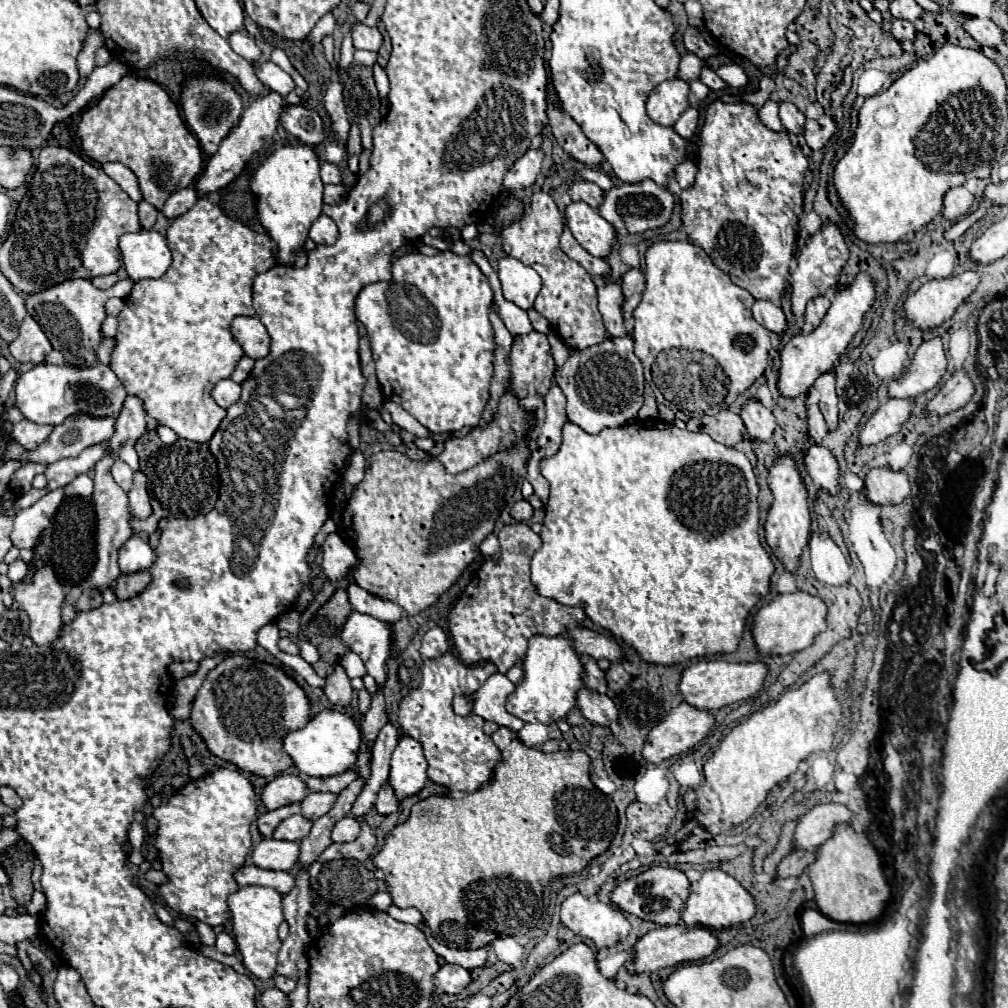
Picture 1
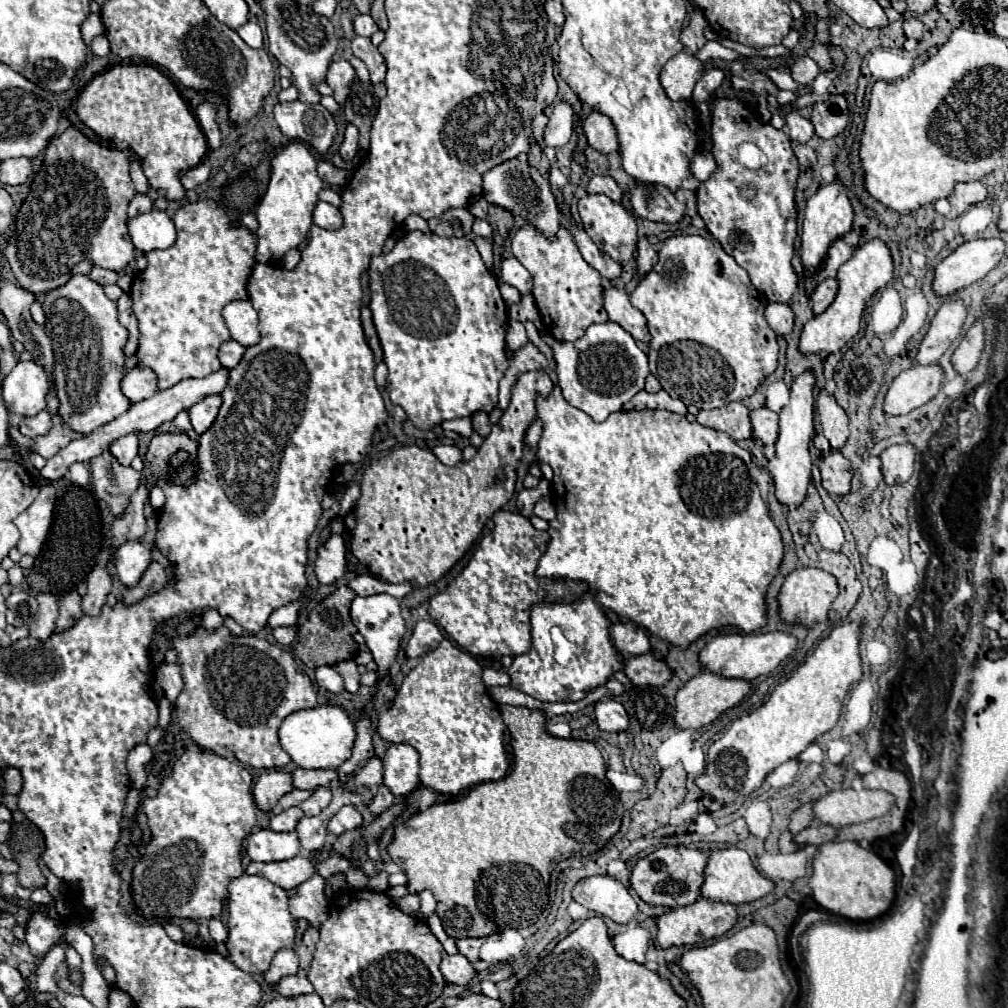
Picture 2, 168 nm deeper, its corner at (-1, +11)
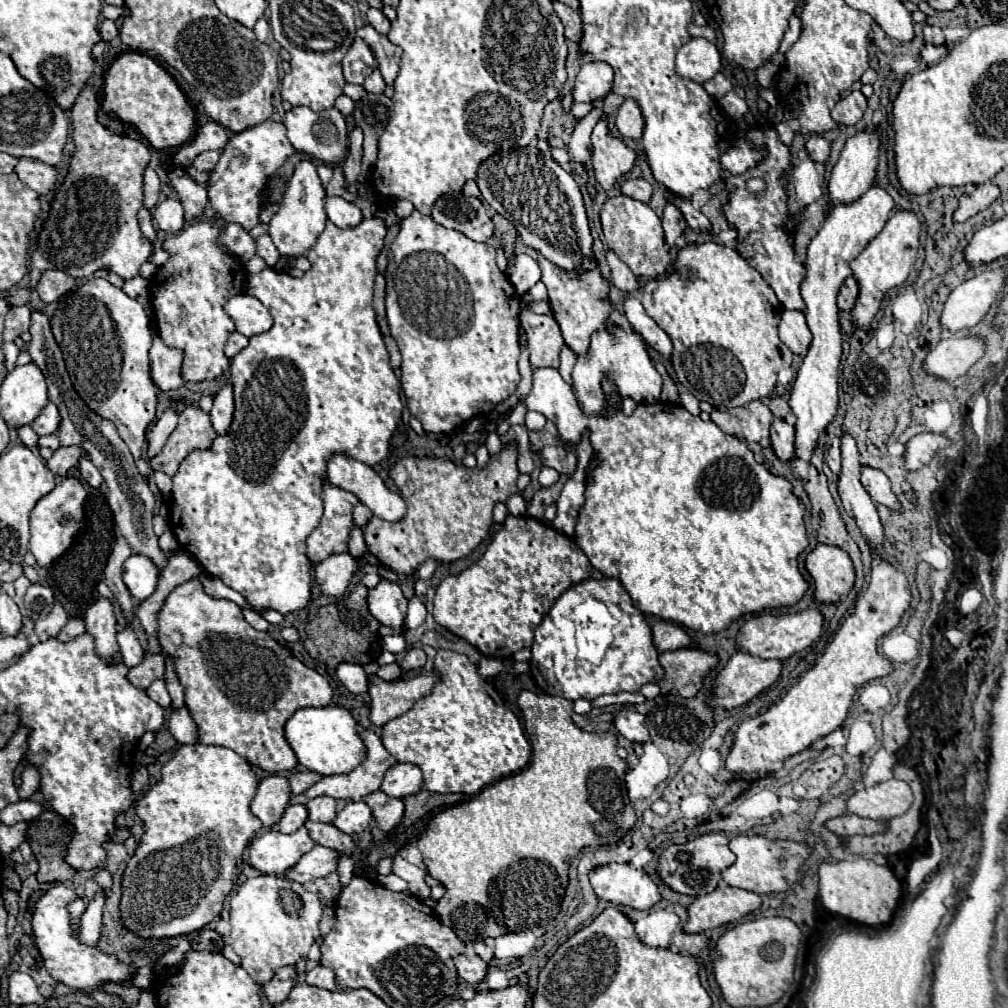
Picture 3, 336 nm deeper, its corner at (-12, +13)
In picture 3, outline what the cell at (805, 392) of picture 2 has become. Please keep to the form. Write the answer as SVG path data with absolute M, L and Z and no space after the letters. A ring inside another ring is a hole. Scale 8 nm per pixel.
M876 183L870 187L866 195L862 195L852 205L838 205L834 207L818 235L808 245L808 259L806 259L806 277L802 281L802 297L806 303L806 321L814 335L810 349L804 357L802 367L798 369L798 377L792 385L790 393L790 409L796 417L796 441L794 441L794 459L802 459L810 463L814 455L814 447L826 427L834 421L838 411L838 365L842 355L842 333L838 327L838 305L836 295L842 281L852 275L850 261L862 253L862 247L882 231L886 219L894 213L892 197L880 189Z

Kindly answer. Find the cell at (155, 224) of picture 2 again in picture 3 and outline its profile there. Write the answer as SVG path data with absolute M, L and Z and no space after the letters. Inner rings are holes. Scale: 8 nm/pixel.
M166 199L154 207L154 223L160 231L178 233L184 227L184 207L178 199Z

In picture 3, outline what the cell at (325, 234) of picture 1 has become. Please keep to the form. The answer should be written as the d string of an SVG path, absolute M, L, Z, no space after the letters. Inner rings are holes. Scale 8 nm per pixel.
M326 197L326 215L334 225L342 229L356 227L362 221L360 209L342 197Z

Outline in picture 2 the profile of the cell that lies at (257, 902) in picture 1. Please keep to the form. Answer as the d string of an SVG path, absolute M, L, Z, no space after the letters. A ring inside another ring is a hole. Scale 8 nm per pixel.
M243 873L241 877L233 879L229 883L229 899L227 899L227 913L229 913L229 919L227 919L227 931L229 931L229 937L225 939L225 947L229 951L227 959L239 967L241 971L245 973L251 973L251 975L261 975L269 969L269 963L273 959L273 955L279 951L279 949L291 949L293 947L293 939L295 939L295 929L297 929L297 921L295 917L291 915L289 911L289 893L285 889L281 889L279 885L267 881L265 877L253 877L253 875L247 875Z

